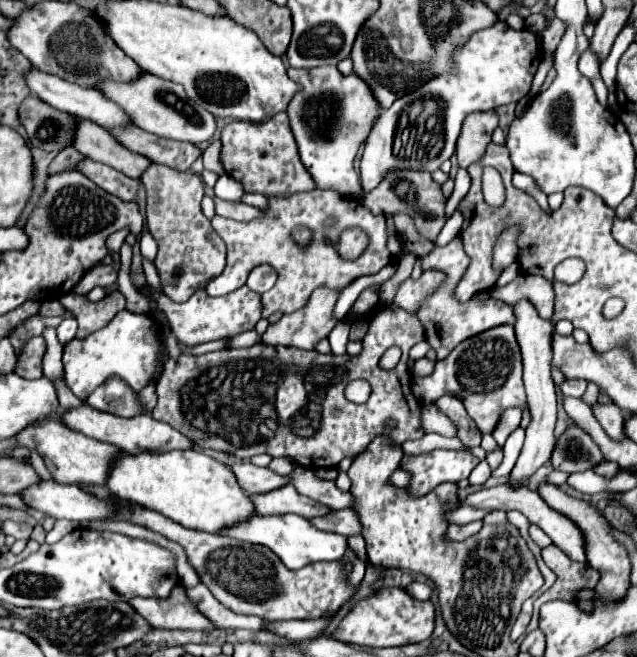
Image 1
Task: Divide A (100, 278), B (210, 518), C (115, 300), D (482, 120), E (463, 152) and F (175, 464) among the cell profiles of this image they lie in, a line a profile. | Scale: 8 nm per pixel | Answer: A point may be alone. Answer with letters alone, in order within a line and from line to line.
A
B F
C
D E

